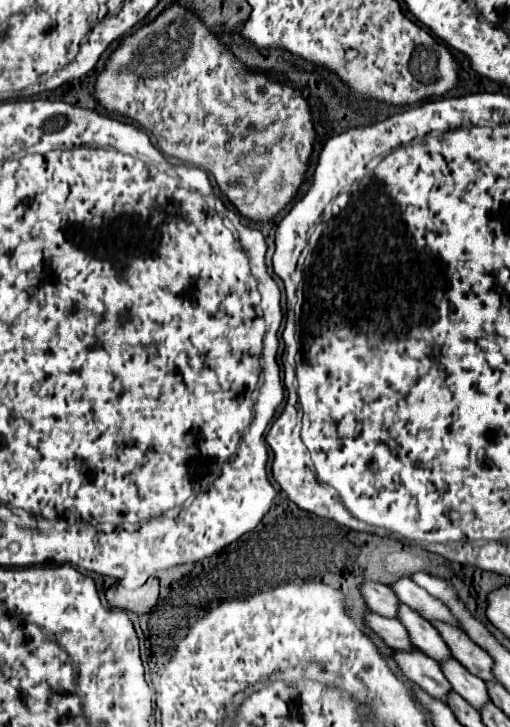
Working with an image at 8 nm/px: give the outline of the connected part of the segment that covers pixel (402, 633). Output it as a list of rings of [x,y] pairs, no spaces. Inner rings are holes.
[[[368,610],[364,614],[364,624],[374,634],[378,634],[390,648],[394,648],[394,650],[408,650],[408,648],[412,648],[412,642],[408,640],[408,632],[404,630],[404,626],[396,618],[384,618],[384,616]]]

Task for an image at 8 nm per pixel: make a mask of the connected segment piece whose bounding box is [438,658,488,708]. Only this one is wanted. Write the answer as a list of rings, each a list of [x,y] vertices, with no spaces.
[[[456,658],[442,660],[438,664],[440,664],[440,670],[444,672],[444,676],[448,678],[452,690],[456,690],[466,702],[470,702],[474,708],[482,708],[488,702],[488,692],[486,692],[484,680],[470,674]]]

